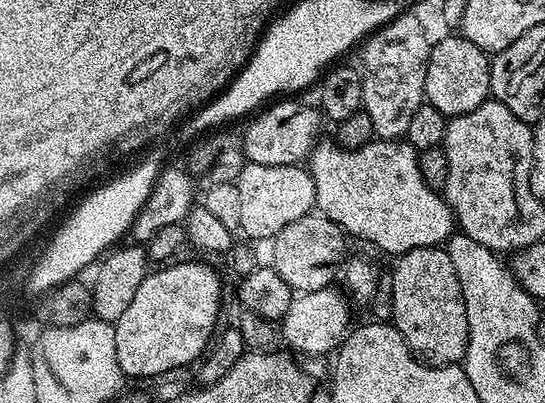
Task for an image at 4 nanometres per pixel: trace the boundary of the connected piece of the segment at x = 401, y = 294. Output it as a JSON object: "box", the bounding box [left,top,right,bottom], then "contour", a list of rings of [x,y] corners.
{"box":[390,246,468,367],"contour":[[[443,246],[410,249],[399,256],[390,267],[393,277],[393,315],[391,322],[402,333],[408,348],[421,363],[429,367],[451,367],[463,360],[468,348],[468,322],[466,305],[462,301],[462,289],[458,285],[458,273],[450,262],[447,250]]]}

